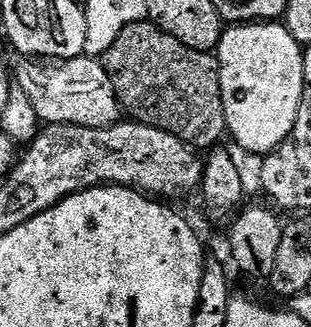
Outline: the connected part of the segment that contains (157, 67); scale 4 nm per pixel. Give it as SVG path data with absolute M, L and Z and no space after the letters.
M147 19L132 23L120 31L120 36L100 59L108 79L112 79L114 94L121 112L129 120L160 131L176 135L184 144L198 151L209 151L219 144L221 137L227 136L224 119L224 103L220 91L218 59L213 52L201 53L168 35L159 25Z

